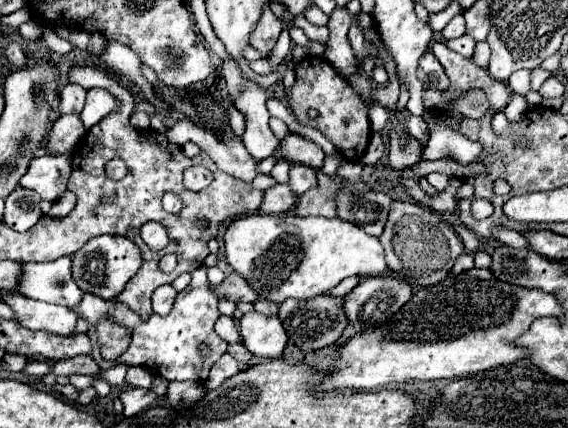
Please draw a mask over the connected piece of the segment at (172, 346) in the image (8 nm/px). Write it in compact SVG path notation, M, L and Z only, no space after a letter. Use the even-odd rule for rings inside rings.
M200 265L200 269L192 271L190 285L176 295L174 307L168 313L168 317L150 315L148 321L136 323L134 313L128 307L124 307L120 303L104 301L102 297L88 295L88 293L84 293L80 305L76 305L74 311L76 311L78 317L82 317L82 319L86 319L90 323L88 337L92 339L92 345L94 345L92 357L100 365L100 369L108 369L108 367L112 367L116 363L128 363L128 365L148 367L156 375L160 375L160 377L164 377L168 381L200 381L202 383L202 381L208 379L210 367L226 353L226 347L228 347L228 343L222 341L214 333L214 323L220 317L218 299L220 297L216 297L214 289L210 287L210 283L206 279L206 267ZM102 319L110 319L110 321L116 321L118 325L124 325L132 335L132 341L130 341L128 349L118 357L118 361L104 361L100 357L100 345L98 345L98 337L96 337L96 327L98 327L98 323ZM200 343L208 343L212 347L212 355L208 359L200 357L200 353L198 353Z

